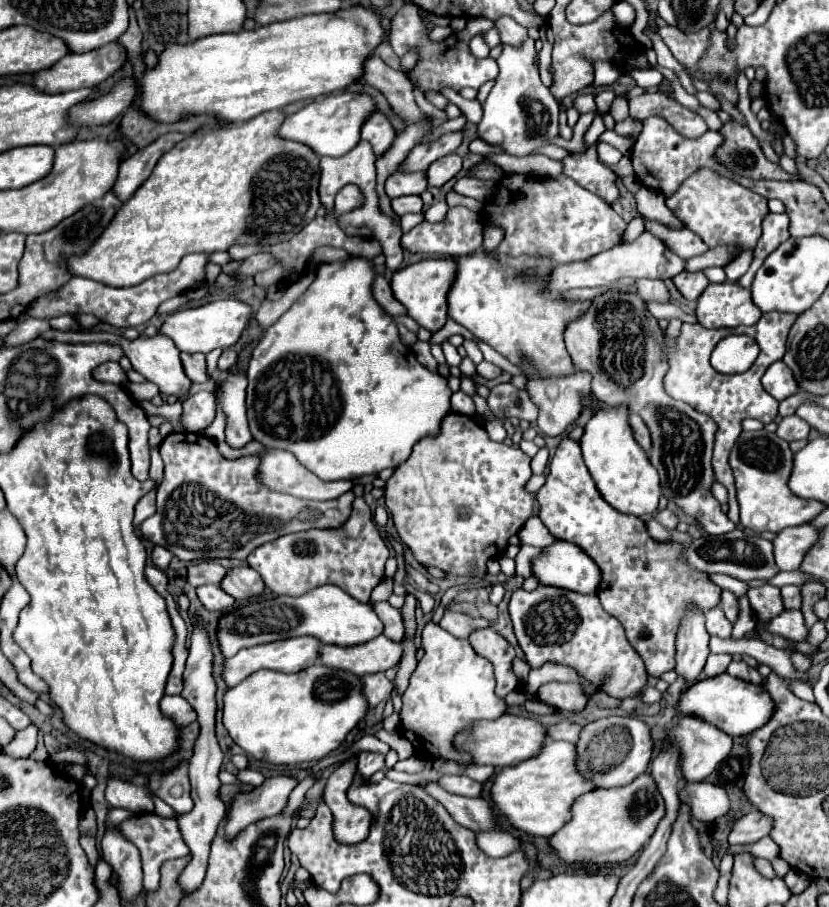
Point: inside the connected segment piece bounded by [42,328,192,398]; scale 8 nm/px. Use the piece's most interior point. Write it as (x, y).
(155, 357)

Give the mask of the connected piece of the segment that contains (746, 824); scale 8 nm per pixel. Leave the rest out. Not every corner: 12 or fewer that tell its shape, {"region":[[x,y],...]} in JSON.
{"region":[[762,812],[742,816],[730,844],[750,844],[768,836],[772,820]]}

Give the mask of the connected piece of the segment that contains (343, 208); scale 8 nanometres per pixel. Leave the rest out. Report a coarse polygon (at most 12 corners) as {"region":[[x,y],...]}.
{"region":[[348,184],[336,196],[334,216],[364,204],[360,188]]}

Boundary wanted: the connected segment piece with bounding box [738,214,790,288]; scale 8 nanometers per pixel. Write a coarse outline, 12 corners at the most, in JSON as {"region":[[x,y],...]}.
{"region":[[768,214],[754,248],[754,262],[738,280],[750,288],[754,274],[782,242],[790,238],[788,214]]}

